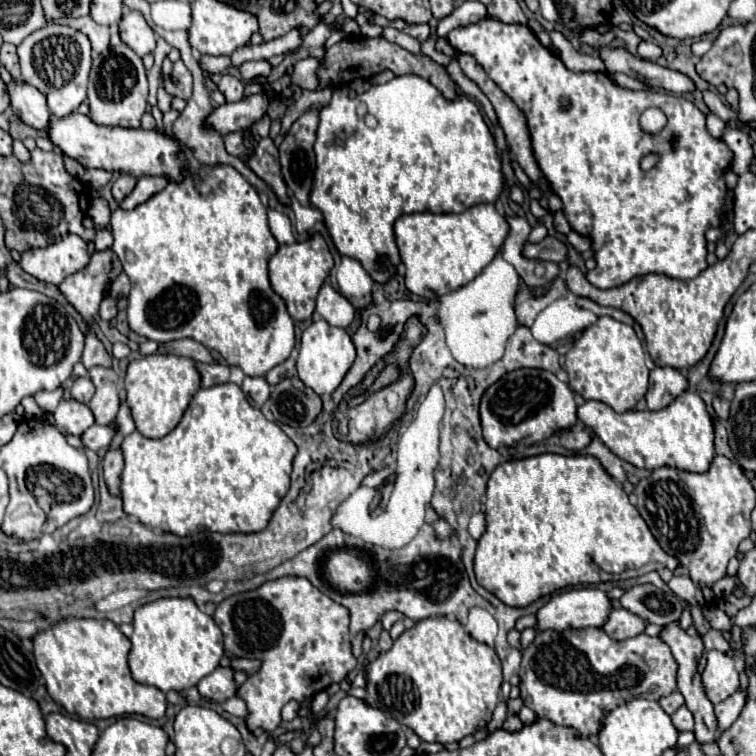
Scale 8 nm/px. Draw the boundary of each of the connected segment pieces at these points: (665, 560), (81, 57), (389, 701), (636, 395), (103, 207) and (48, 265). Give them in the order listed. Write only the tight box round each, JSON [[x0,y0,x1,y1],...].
[[474,454,680,608],[18,24,90,118],[366,618,502,742],[564,316,648,412],[88,198,110,226],[20,236,90,284]]

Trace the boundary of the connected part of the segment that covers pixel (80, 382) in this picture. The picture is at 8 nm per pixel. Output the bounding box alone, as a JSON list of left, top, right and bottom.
[70,376,94,404]

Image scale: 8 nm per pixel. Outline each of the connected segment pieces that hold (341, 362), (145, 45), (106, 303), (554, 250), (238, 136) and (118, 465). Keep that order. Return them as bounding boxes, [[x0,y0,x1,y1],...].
[[298,318,356,394],[120,12,156,56],[100,296,116,320],[522,236,566,262],[224,132,250,159],[102,448,124,494]]

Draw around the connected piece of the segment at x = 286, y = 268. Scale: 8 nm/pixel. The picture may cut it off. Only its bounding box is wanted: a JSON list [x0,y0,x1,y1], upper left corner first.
[268,234,334,322]

